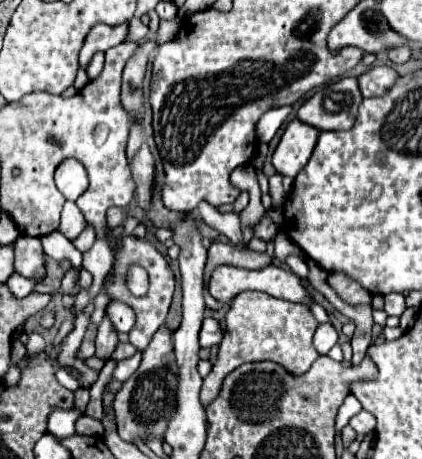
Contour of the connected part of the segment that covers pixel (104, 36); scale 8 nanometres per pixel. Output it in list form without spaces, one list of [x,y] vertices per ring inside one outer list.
[[[99,24],[99,26],[93,26],[91,30],[91,36],[87,36],[87,42],[83,44],[83,52],[79,54],[79,64],[83,70],[87,70],[93,54],[97,52],[105,52],[109,50],[111,46],[117,46],[125,40],[127,36],[127,24],[123,26],[107,26],[107,24]]]

